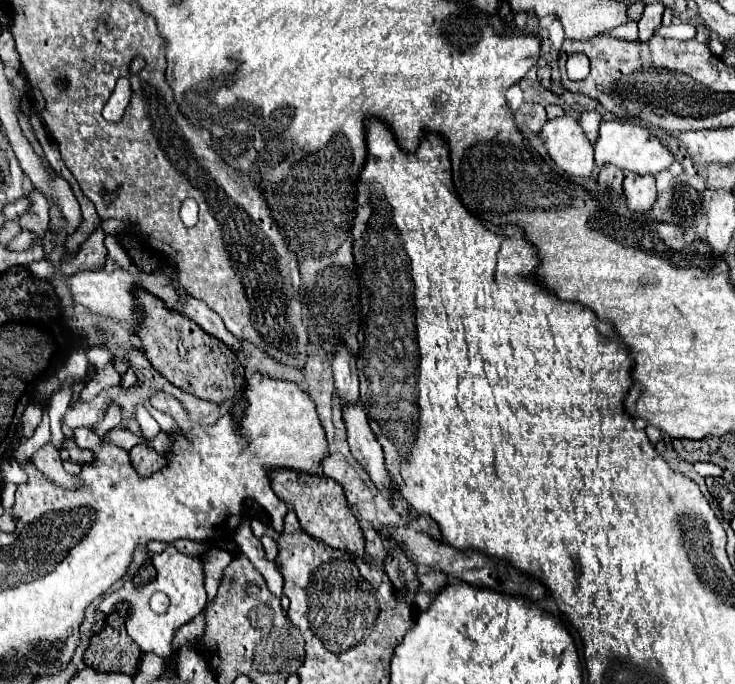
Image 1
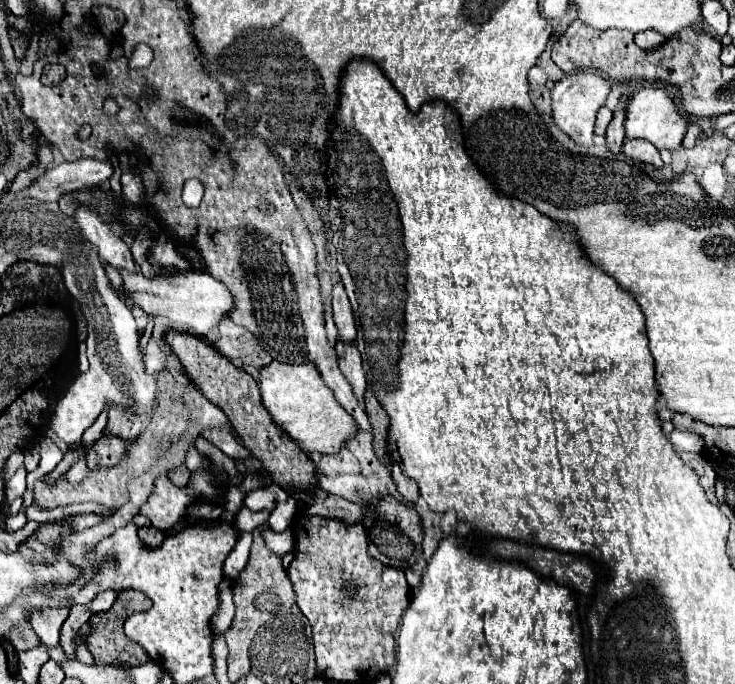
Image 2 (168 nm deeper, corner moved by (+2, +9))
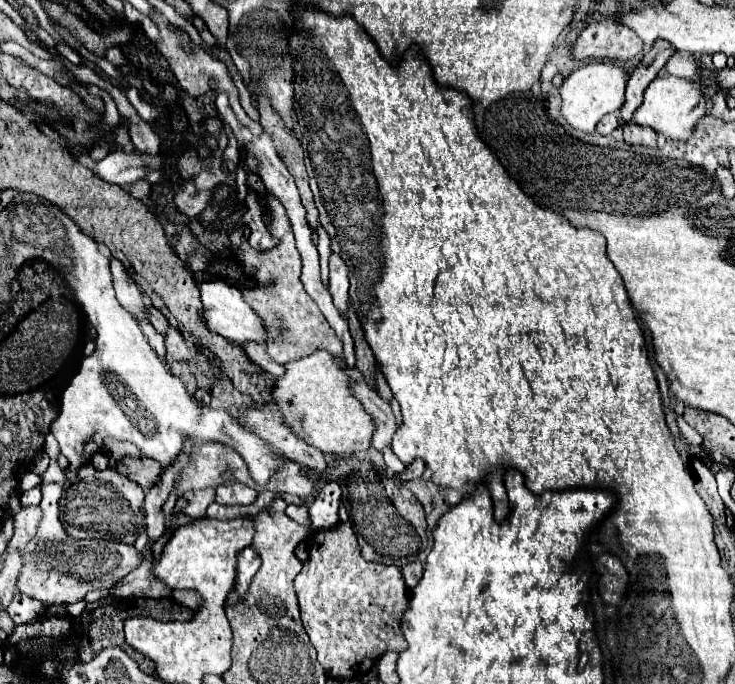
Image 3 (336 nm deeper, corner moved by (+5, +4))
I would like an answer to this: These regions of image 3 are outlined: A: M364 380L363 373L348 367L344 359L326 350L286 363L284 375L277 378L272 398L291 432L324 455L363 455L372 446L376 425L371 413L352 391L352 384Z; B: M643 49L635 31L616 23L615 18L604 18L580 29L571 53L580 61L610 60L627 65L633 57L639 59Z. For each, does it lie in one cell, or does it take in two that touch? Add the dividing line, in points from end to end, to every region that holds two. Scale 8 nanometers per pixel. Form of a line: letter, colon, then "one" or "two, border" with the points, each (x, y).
A: one
B: one

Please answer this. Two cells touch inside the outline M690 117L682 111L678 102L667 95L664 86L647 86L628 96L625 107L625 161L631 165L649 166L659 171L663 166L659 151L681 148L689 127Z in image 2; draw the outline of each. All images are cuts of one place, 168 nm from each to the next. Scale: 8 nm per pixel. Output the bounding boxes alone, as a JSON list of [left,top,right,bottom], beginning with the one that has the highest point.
[[625,86,690,151],[623,139,663,171]]

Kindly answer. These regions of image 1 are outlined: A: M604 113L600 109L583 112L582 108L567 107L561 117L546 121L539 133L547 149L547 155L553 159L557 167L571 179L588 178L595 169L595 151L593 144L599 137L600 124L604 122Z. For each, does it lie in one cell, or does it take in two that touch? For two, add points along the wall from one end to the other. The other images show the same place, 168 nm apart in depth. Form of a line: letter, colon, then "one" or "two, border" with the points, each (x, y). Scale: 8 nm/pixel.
A: two, border (582, 111), (578, 119), (579, 125), (587, 138), (593, 143)

